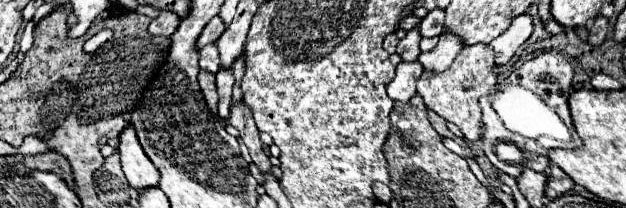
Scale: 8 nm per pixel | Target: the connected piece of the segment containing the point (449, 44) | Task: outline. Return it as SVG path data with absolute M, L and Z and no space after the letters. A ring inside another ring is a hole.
M444 28L442 34L440 34L438 46L434 50L430 50L430 52L422 52L418 56L418 62L430 72L442 72L442 70L450 68L450 64L454 62L454 58L460 54L460 50L464 46L466 44L464 44L464 40L460 36L450 34L450 30Z

